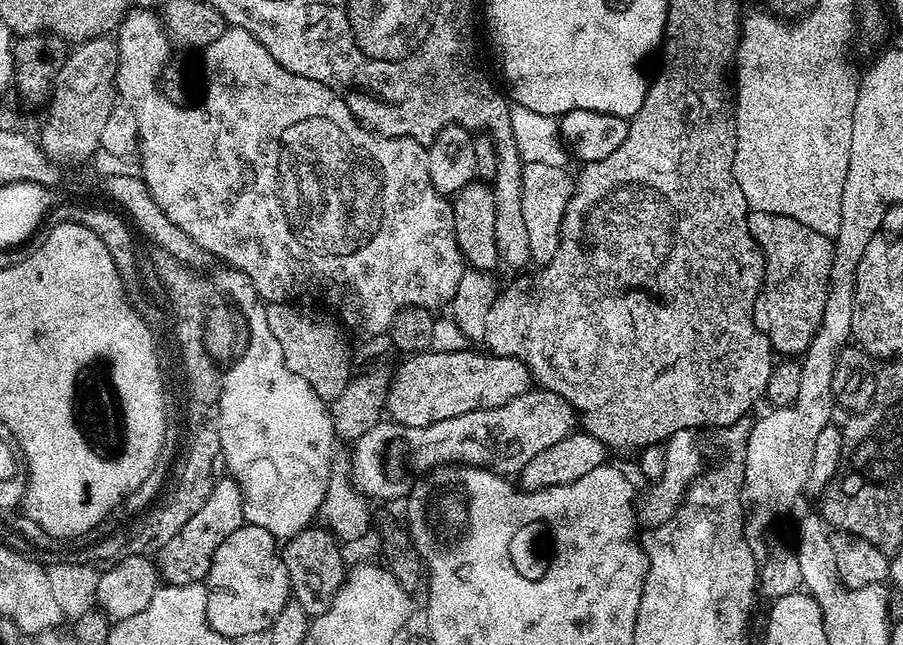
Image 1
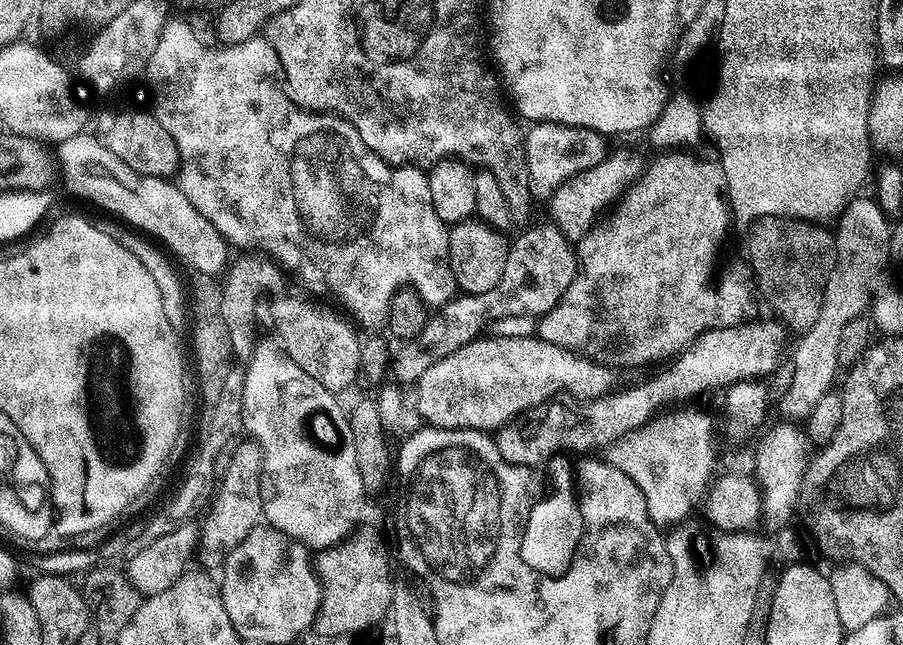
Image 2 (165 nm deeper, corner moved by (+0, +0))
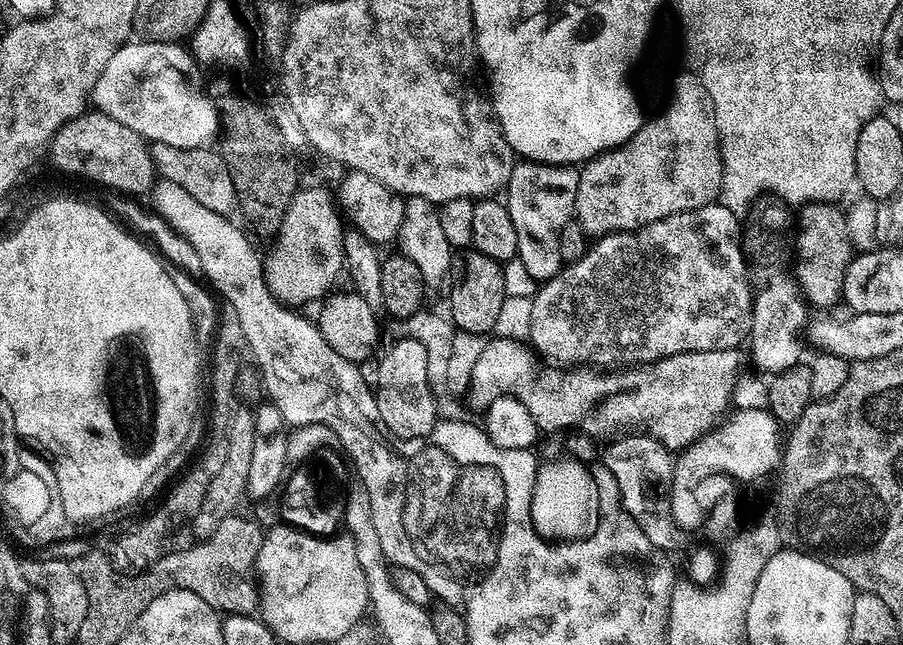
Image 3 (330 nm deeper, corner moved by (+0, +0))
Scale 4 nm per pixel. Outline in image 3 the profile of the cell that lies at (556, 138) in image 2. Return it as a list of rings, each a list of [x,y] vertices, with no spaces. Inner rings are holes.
[[[521,159],[513,163],[506,189],[506,203],[514,231],[518,234],[518,264],[536,282],[554,278],[562,267],[560,235],[566,225],[573,223],[580,173],[567,164],[537,163]]]

